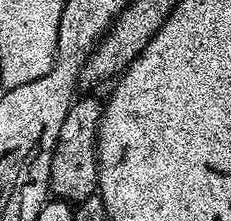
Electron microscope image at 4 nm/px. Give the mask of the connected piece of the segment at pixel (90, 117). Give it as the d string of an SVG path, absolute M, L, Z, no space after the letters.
M82 97L71 102L69 115L65 115L65 123L61 123L61 135L57 135L57 147L53 151L51 164L50 192L58 200L72 203L96 196L99 188L97 139L103 105L95 97Z

